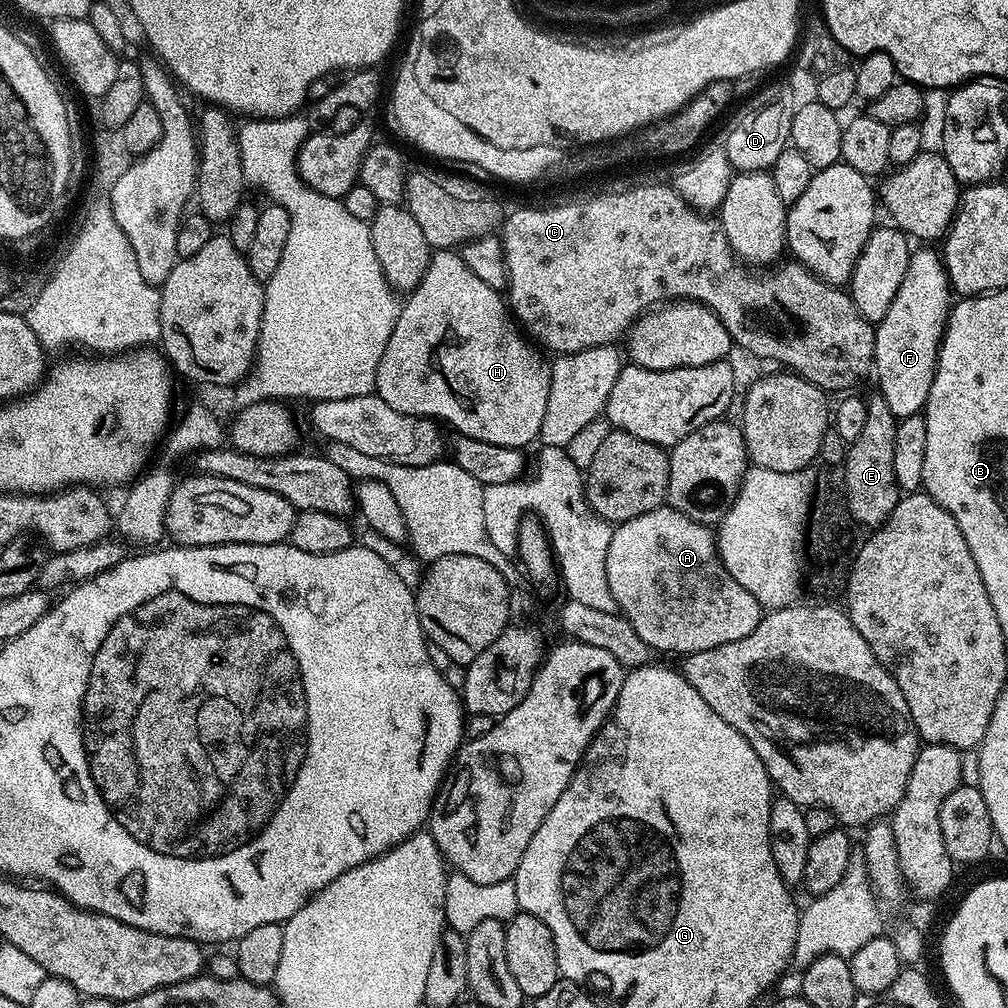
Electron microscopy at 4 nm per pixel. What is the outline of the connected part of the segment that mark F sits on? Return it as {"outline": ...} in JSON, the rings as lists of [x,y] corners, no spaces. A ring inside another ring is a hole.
{"outline":[[[920,246],[908,257],[906,272],[890,310],[875,325],[876,358],[874,376],[880,379],[878,391],[884,395],[897,418],[915,415],[928,403],[930,386],[936,373],[940,340],[948,324],[948,314],[954,303],[954,289],[939,251],[932,246]]]}

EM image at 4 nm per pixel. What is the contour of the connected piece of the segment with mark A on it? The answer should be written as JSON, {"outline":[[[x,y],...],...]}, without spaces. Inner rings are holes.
{"outline":[[[663,504],[646,514],[621,521],[613,529],[604,563],[608,592],[621,615],[634,626],[635,633],[649,649],[676,652],[678,656],[713,649],[714,646],[744,638],[753,632],[764,615],[757,599],[725,570],[719,558],[715,533],[692,518],[689,513]]]}

